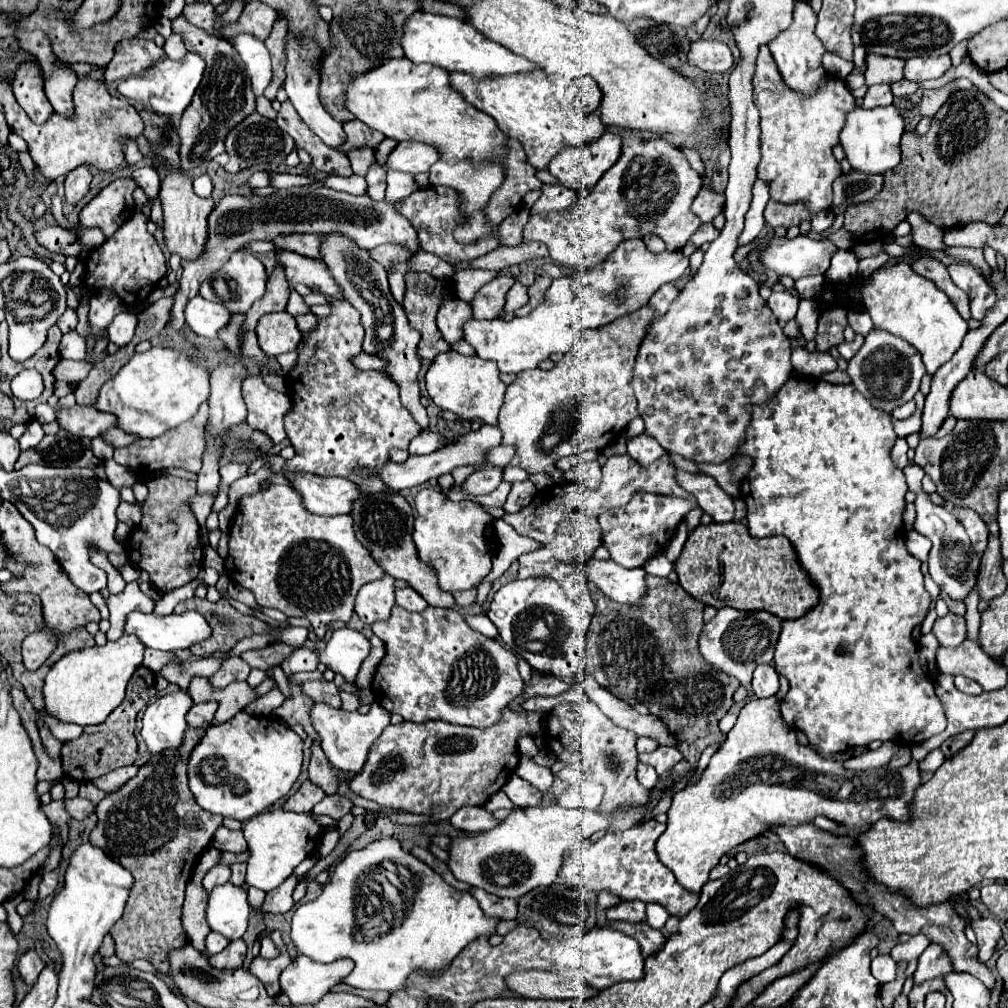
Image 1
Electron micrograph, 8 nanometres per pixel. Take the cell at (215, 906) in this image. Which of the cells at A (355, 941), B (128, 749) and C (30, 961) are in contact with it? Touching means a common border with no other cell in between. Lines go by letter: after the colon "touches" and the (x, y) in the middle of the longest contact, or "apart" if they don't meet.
A: apart
B: apart
C: apart

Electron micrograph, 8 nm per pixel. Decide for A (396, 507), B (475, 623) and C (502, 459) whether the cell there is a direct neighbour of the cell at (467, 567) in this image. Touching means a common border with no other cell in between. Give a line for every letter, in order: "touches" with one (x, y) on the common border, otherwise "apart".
A: touches (422, 560)
B: apart
C: apart

